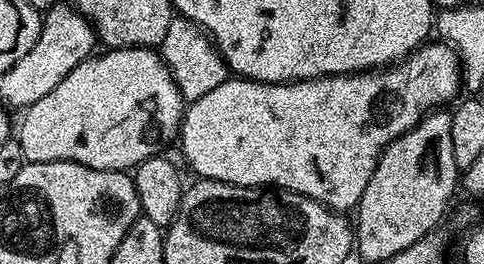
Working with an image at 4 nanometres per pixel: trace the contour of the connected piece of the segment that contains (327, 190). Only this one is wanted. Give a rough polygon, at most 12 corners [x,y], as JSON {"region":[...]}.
{"region":[[449,43],[189,102],[199,178],[358,204],[463,88]]}

